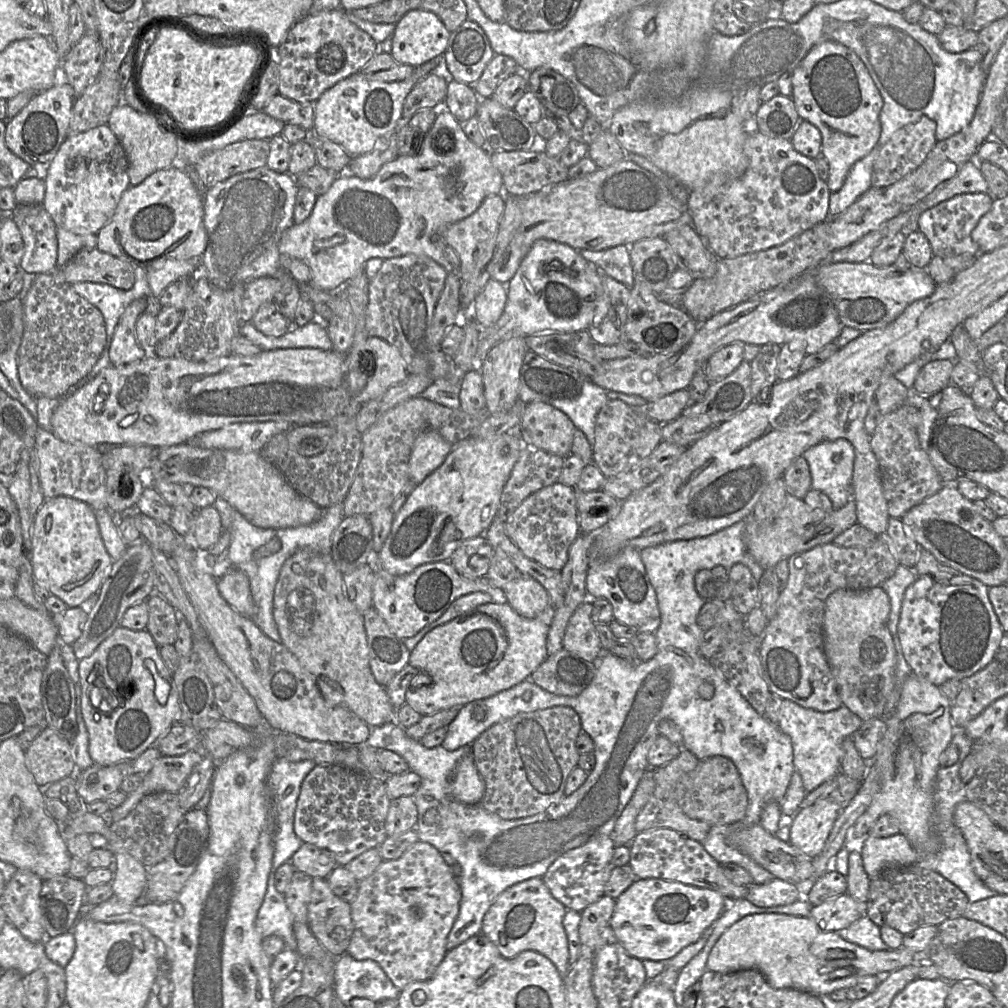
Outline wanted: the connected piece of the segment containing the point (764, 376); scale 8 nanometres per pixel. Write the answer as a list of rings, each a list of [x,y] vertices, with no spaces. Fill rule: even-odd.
[[[767,343],[760,346],[751,365],[751,394],[758,402],[767,402],[772,386],[777,382],[777,365],[781,346]]]

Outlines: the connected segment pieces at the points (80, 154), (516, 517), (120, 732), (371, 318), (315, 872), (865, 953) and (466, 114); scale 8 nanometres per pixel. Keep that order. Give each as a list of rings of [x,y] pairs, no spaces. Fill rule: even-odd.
[[[107,124],[77,135],[69,135],[55,157],[45,166],[41,178],[45,182],[43,207],[61,227],[77,234],[97,234],[112,219],[123,192],[130,186],[128,160],[122,144]]]
[[[556,482],[526,498],[510,515],[505,530],[524,556],[551,570],[561,571],[568,552],[581,533],[576,509],[576,489]]]
[[[120,626],[117,628],[111,636],[104,640],[97,649],[90,655],[79,661],[78,665],[79,683],[81,686],[81,710],[83,719],[88,731],[89,739],[89,754],[94,764],[101,766],[114,765],[118,762],[128,762],[136,759],[147,749],[156,746],[159,739],[165,735],[175,724],[180,724],[182,718],[182,710],[179,703],[179,696],[176,685],[173,681],[172,674],[169,672],[165,663],[159,655],[159,647],[155,643],[153,637],[147,630],[134,631]],[[101,686],[106,687],[110,692],[111,698],[101,698],[99,693]]]
[[[407,254],[385,259],[375,277],[369,281],[368,288],[365,326],[369,336],[379,337],[395,346],[408,374],[425,375],[433,381],[447,379],[452,373],[450,359],[430,338],[435,306],[447,274],[447,270],[430,257]]]
[[[303,843],[291,858],[291,863],[297,871],[312,878],[328,878],[338,866],[333,852],[312,844]]]
[[[759,913],[759,914],[749,914],[740,919],[739,921],[735,922],[731,925],[717,940],[713,948],[711,949],[708,959],[707,959],[707,970],[711,970],[714,972],[719,973],[730,973],[736,972],[739,970],[747,970],[747,969],[756,969],[760,971],[769,985],[775,989],[780,988],[792,988],[797,989],[805,992],[809,992],[815,995],[829,995],[830,993],[834,992],[835,990],[839,989],[847,989],[855,984],[865,976],[873,975],[873,976],[884,976],[889,974],[893,971],[896,971],[900,968],[905,966],[909,966],[914,963],[918,957],[922,955],[916,955],[913,952],[901,947],[895,950],[881,950],[881,951],[870,951],[867,950],[857,944],[848,942],[844,940],[838,933],[834,931],[822,931],[816,922],[809,916],[809,917],[802,917],[802,916],[794,916],[789,914],[782,914],[782,913]]]
[[[452,78],[447,87],[445,107],[463,124],[476,115],[480,99],[475,84],[461,83]]]

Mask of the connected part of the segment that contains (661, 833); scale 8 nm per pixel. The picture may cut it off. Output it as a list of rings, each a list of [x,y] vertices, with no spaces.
[[[655,828],[639,832],[630,843],[628,863],[638,879],[659,878],[711,889],[726,899],[746,898],[749,886],[737,885],[729,880],[721,864],[697,842],[670,828]]]

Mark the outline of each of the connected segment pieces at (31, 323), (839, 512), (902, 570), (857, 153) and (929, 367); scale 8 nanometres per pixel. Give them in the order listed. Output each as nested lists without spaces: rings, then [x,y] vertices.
[[[60,267],[36,274],[22,303],[24,330],[17,364],[20,382],[35,399],[67,398],[65,393],[89,374],[104,350],[103,315],[74,291]]]
[[[787,494],[783,508],[771,525],[759,525],[752,517],[752,513],[744,520],[746,527],[743,540],[747,551],[763,569],[767,569],[774,568],[779,561],[788,560],[796,553],[831,543],[839,534],[857,522],[857,515],[854,498],[840,509],[825,512],[811,509],[803,499]]]
[[[899,564],[895,573],[880,585],[887,593],[890,601],[888,628],[892,638],[897,636],[897,626],[905,591],[916,578],[914,568],[907,568]]]
[[[824,41],[810,49],[793,69],[791,98],[801,119],[819,129],[822,137],[821,155],[829,164],[827,186],[831,192],[838,191],[853,164],[868,155],[879,141],[881,134],[879,115],[883,107],[879,89],[863,61],[853,50],[838,42]]]
[[[932,360],[924,365],[914,381],[913,389],[918,394],[934,394],[951,383],[954,360]]]

